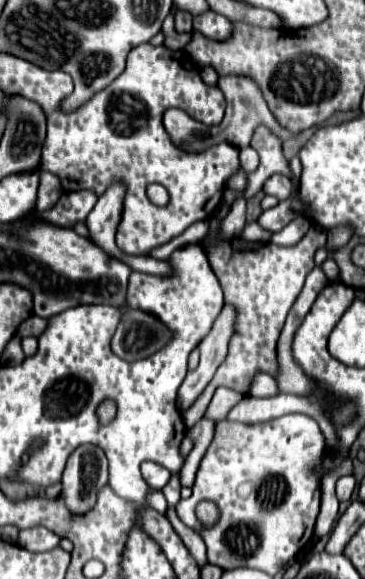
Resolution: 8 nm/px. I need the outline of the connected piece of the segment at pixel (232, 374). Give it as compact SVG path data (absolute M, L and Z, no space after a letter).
M312 226L296 246L276 246L270 242L252 244L240 238L234 238L234 240L216 242L210 250L206 250L210 266L224 288L226 302L238 302L236 304L238 318L236 318L236 332L230 340L226 360L218 366L214 378L200 394L200 398L186 412L182 412L184 424L188 428L192 428L204 416L212 400L212 394L218 386L228 386L236 392L246 394L256 372L276 374L276 342L282 328L282 320L286 320L288 310L296 302L304 286L306 274L314 268L314 252L324 244L326 244L326 230L322 226L318 228Z

